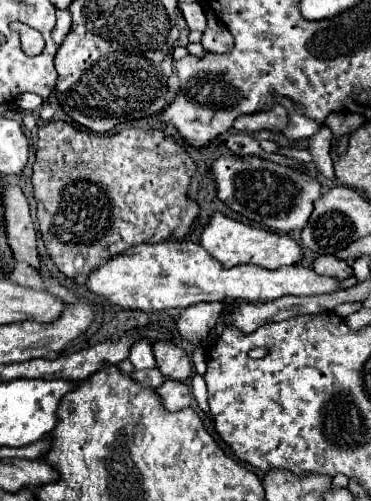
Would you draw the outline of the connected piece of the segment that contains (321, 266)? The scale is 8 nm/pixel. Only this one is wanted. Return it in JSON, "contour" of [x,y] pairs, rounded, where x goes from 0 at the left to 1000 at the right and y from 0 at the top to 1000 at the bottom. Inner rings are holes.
{"contour":[[[892,507],[876,511],[854,511],[844,523],[844,539],[865,551],[908,551],[908,555],[941,555],[951,547],[946,531],[925,519],[908,519]]]}

